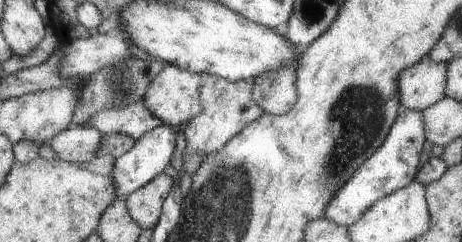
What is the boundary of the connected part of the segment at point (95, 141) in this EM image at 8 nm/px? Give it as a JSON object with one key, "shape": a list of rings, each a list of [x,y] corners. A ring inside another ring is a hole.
{"shape":[[[70,126],[49,142],[60,161],[80,164],[91,161],[100,149],[102,133],[90,127]]]}

